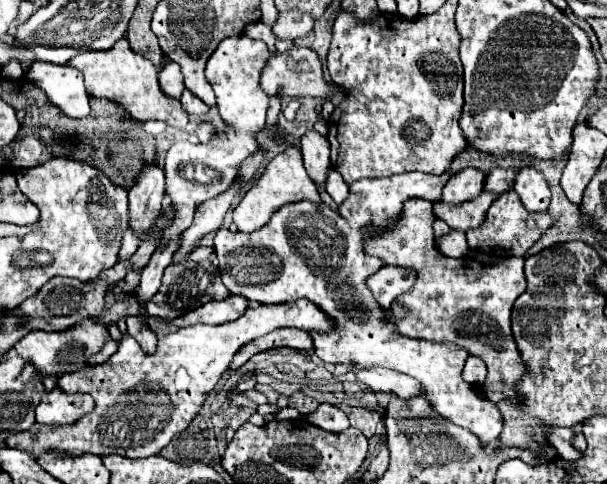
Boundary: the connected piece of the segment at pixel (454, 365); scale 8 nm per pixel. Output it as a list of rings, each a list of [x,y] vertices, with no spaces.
[[[411,171],[385,179],[359,179],[351,183],[349,197],[337,211],[327,203],[287,203],[267,225],[253,233],[219,229],[215,233],[215,255],[223,271],[223,283],[231,293],[245,295],[249,301],[263,305],[309,299],[333,319],[331,333],[311,332],[313,349],[319,359],[357,369],[385,367],[419,379],[427,389],[427,401],[439,415],[459,427],[471,429],[481,443],[489,445],[501,435],[503,417],[496,404],[477,397],[473,387],[463,381],[461,371],[469,351],[455,343],[431,343],[403,337],[397,331],[383,331],[383,323],[389,323],[389,317],[379,309],[379,303],[367,287],[367,277],[385,267],[385,263],[365,253],[367,233],[363,229],[373,227],[377,235],[391,229],[403,215],[403,203],[409,199],[439,203],[441,191],[453,175],[455,171],[439,177]]]

